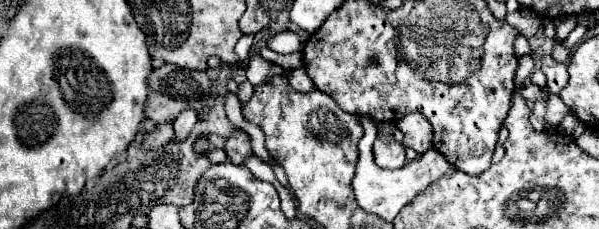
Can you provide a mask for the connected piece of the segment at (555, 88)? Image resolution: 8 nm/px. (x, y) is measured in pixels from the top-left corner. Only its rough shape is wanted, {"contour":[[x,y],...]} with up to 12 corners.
{"contour":[[551,56],[541,60],[547,90],[559,94],[567,86],[567,66]]}

